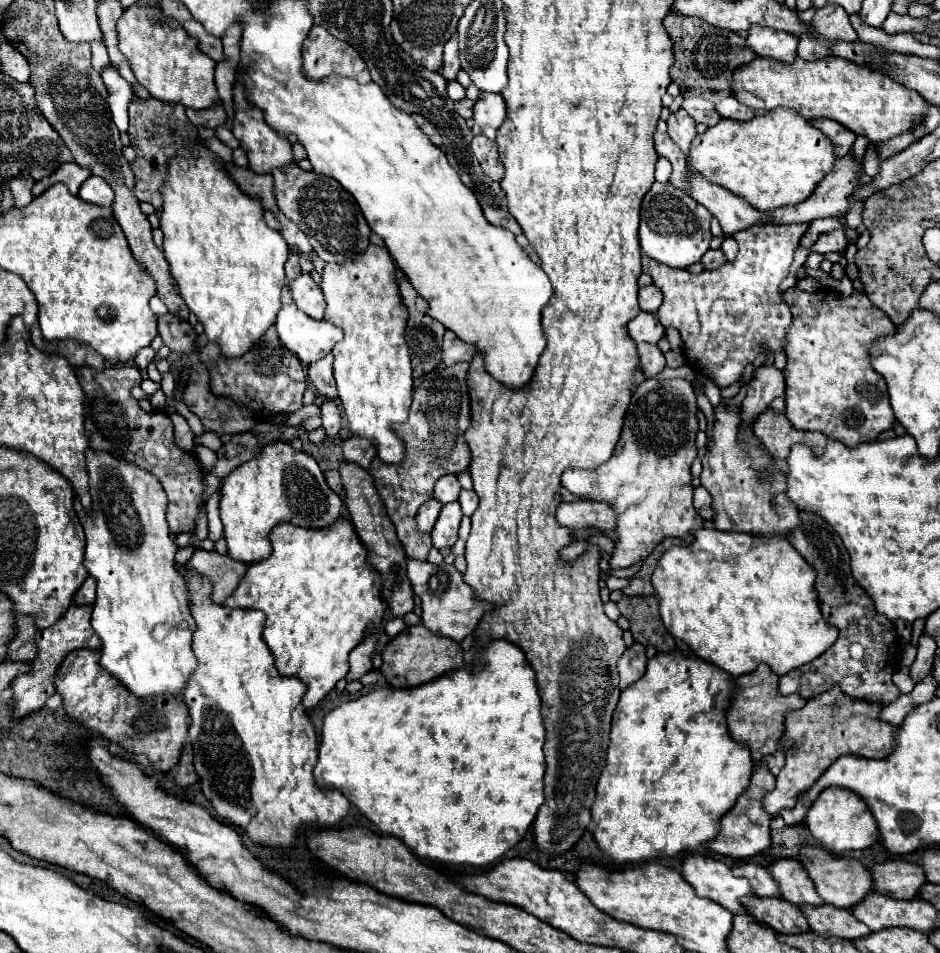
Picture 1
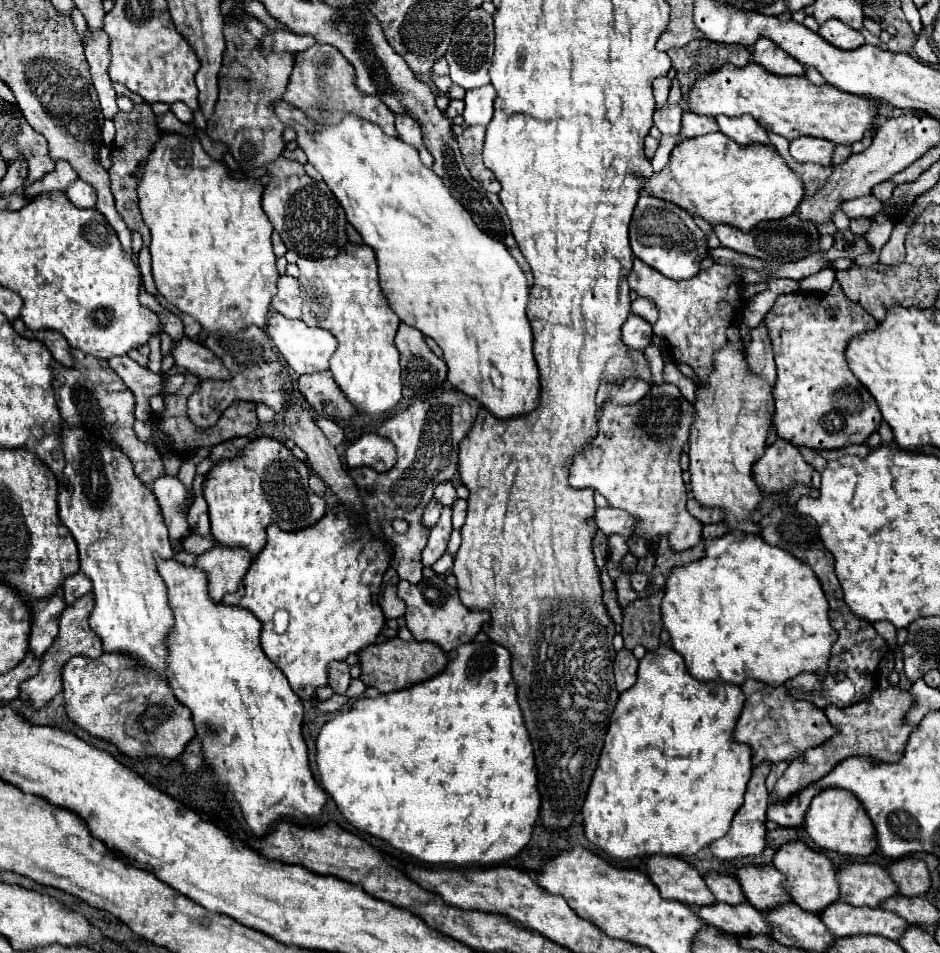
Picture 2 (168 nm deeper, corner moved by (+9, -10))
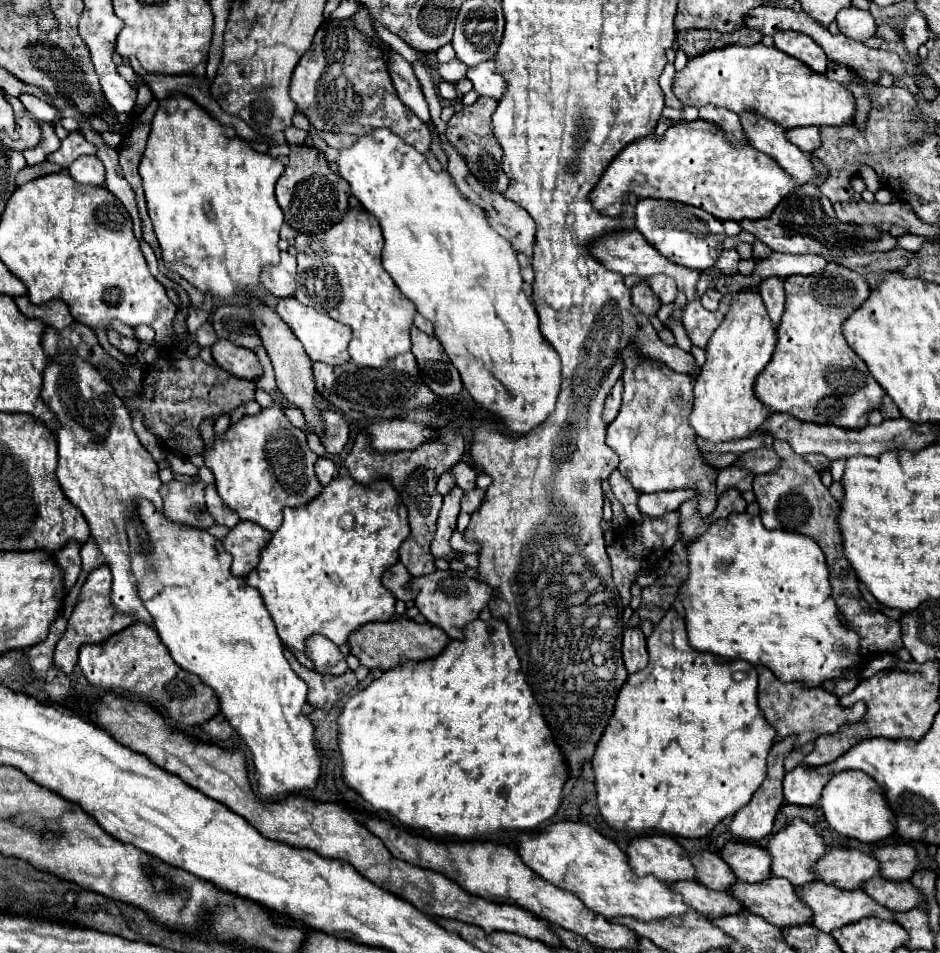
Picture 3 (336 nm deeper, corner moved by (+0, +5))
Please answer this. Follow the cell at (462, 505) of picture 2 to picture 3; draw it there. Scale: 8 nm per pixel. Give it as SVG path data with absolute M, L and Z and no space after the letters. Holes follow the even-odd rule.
M474 488L474 490L468 490L462 498L462 512L468 512L472 514L480 504L482 504L482 498L484 498L484 490L480 488Z

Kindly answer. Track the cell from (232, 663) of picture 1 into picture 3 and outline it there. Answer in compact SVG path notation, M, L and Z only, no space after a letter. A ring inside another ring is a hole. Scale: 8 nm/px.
M140 500L138 518L148 532L150 554L144 556L140 552L136 530L134 526L128 526L128 538L132 544L132 572L140 584L140 598L144 600L146 610L152 614L158 636L170 650L174 662L186 672L200 676L200 680L214 690L220 700L220 712L252 752L258 788L264 796L314 790L322 764L314 746L314 726L302 712L308 688L284 658L284 646L276 634L274 620L266 610L260 592L230 574L232 556L224 550L222 542L212 538L206 530L184 528L184 524L168 522L168 518L156 512L148 500Z

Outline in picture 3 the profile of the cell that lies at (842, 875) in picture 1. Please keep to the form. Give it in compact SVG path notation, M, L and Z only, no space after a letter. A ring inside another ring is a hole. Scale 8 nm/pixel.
M796 818L784 830L780 830L776 836L770 838L766 850L772 856L772 874L778 876L778 878L786 878L794 886L800 888L804 884L818 880L814 868L816 868L816 862L820 860L820 856L826 854L826 844L824 844L822 836L808 822Z

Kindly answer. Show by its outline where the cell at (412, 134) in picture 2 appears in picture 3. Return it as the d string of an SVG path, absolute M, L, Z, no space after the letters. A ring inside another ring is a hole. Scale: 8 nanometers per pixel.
M392 52L392 64L388 64L390 76L394 80L394 88L406 108L410 108L422 122L430 120L430 110L426 98L422 94L420 82L412 72L412 64L408 64L400 54Z

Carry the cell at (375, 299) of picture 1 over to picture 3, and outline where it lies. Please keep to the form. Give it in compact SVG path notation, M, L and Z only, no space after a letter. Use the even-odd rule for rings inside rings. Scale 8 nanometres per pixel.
M350 210L344 214L344 220L334 224L328 232L298 234L296 248L296 282L300 284L296 298L352 328L348 352L354 364L382 368L398 354L410 352L410 328L416 308L382 268L384 236L378 220L370 212Z

